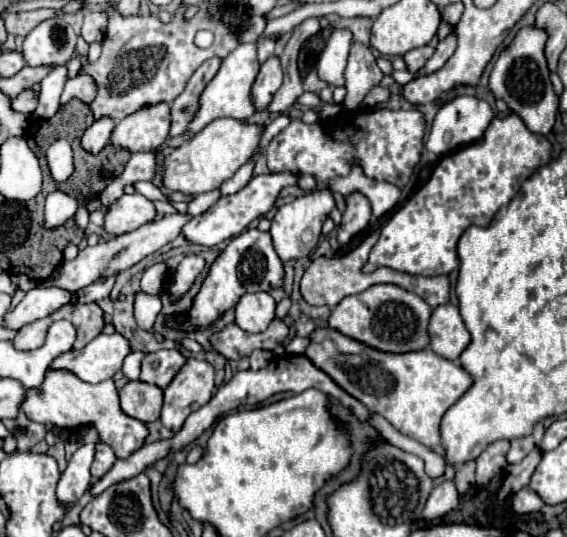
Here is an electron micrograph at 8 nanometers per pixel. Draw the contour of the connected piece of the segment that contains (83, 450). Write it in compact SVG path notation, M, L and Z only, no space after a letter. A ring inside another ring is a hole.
M86 443L72 455L66 471L60 475L60 481L56 487L56 497L66 513L86 493L90 479L92 479L90 477L92 461L94 461L94 443Z

